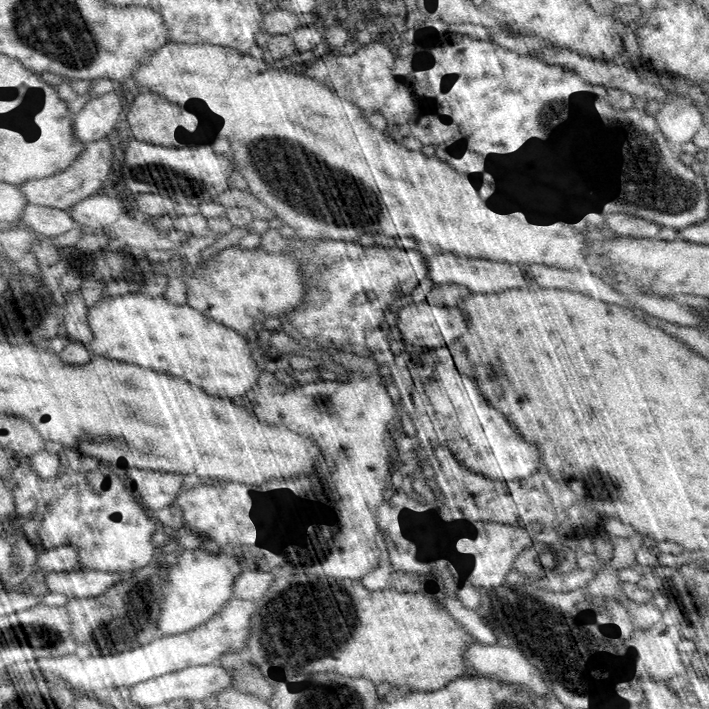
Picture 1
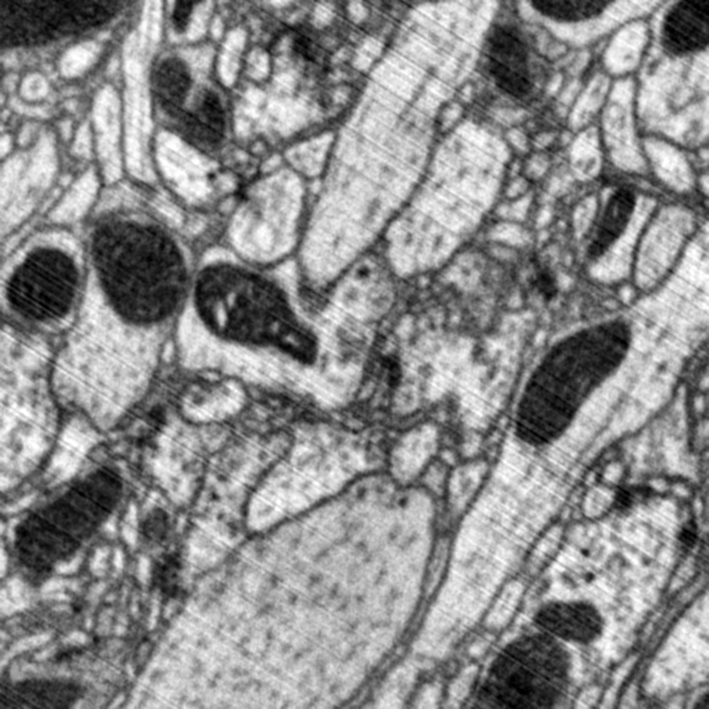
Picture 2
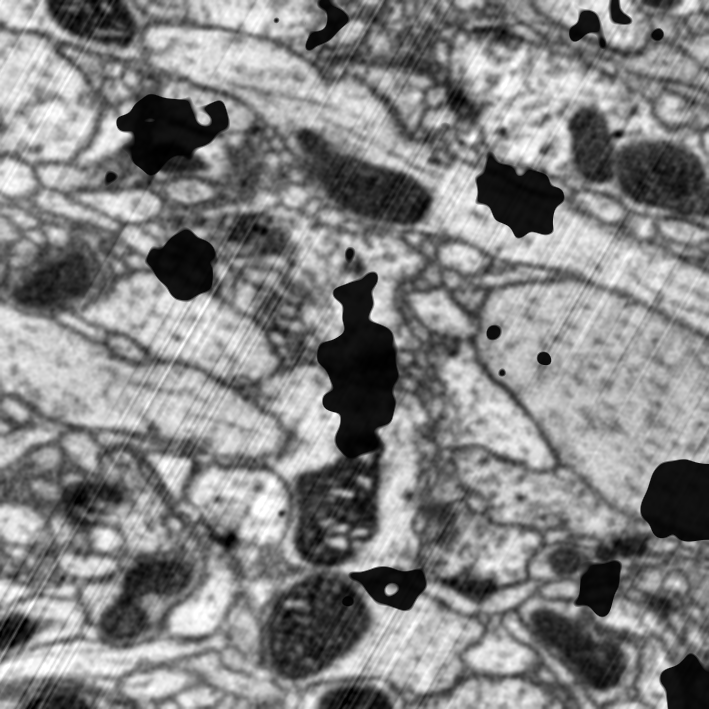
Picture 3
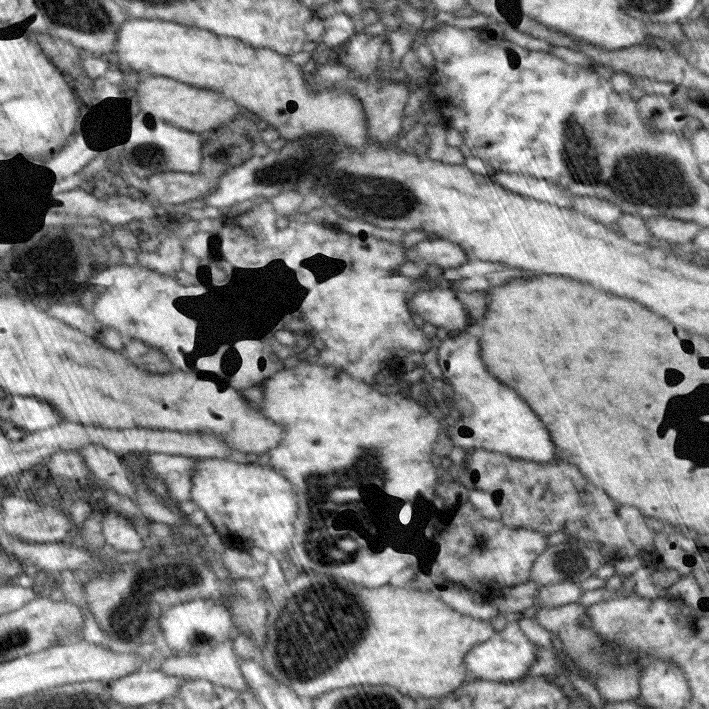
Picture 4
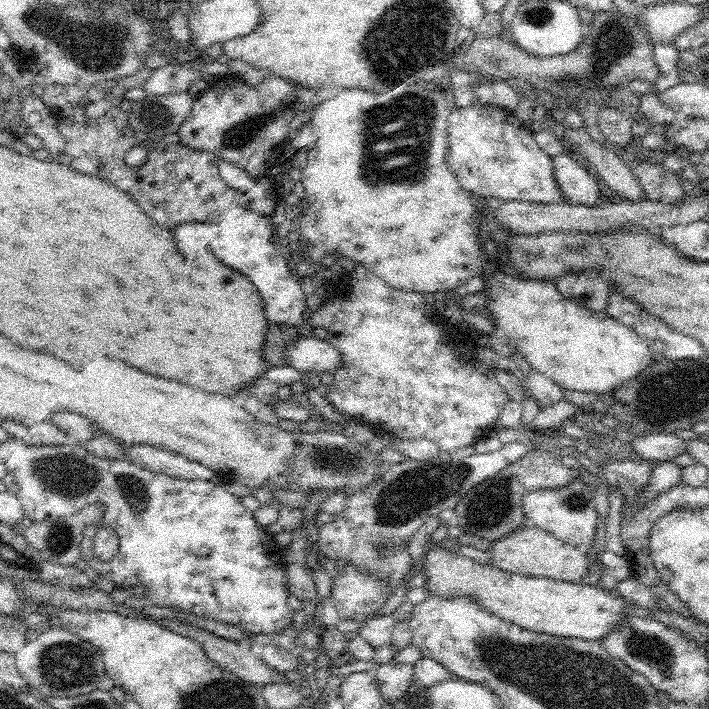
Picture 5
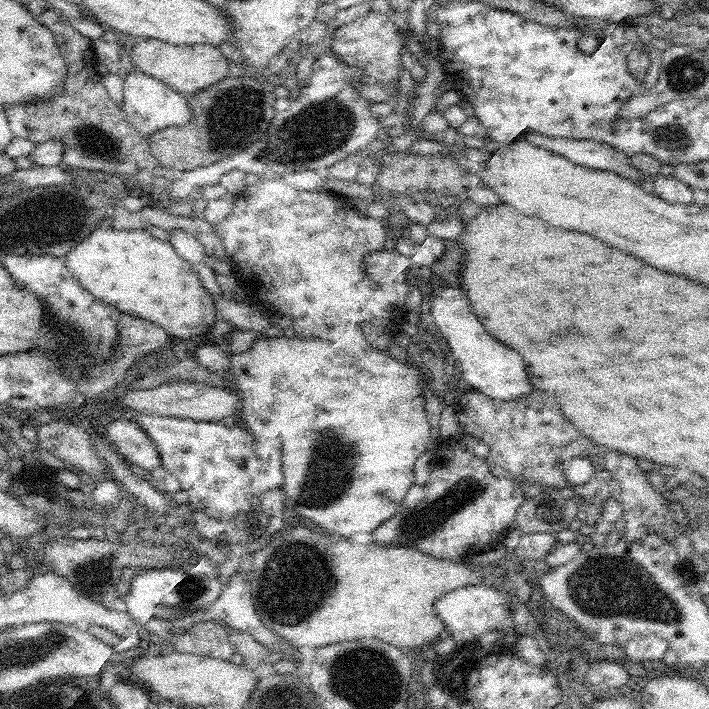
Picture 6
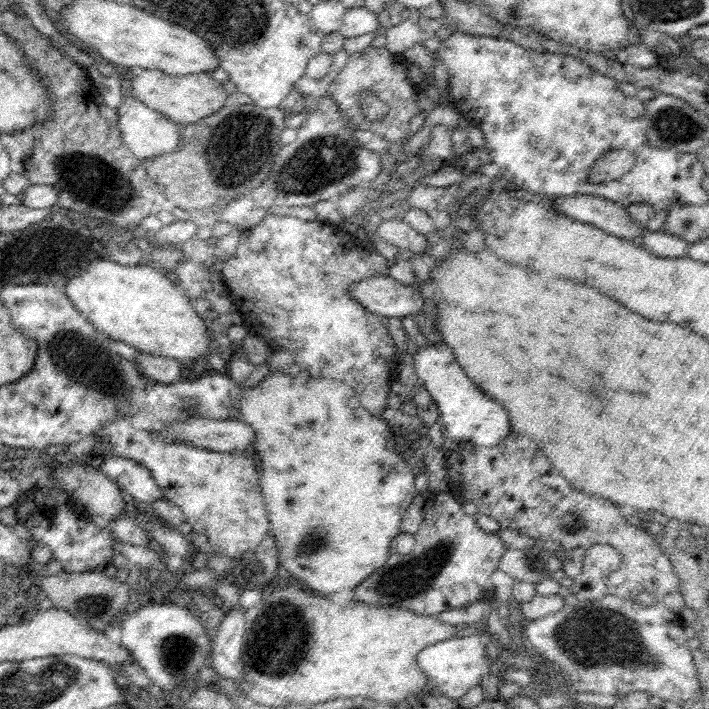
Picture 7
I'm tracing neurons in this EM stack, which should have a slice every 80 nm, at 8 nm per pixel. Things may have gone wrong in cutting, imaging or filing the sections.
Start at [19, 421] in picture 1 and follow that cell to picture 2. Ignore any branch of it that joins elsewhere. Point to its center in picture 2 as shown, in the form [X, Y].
[364, 52]

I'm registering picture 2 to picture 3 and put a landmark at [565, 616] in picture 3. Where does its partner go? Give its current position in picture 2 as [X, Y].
[102, 508]

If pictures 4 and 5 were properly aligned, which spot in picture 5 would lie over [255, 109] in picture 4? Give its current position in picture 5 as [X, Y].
[461, 547]

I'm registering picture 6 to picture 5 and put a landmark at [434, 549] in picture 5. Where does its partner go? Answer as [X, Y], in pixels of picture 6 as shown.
[291, 76]

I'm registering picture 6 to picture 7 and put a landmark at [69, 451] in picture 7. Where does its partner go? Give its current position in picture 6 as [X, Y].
[62, 416]

